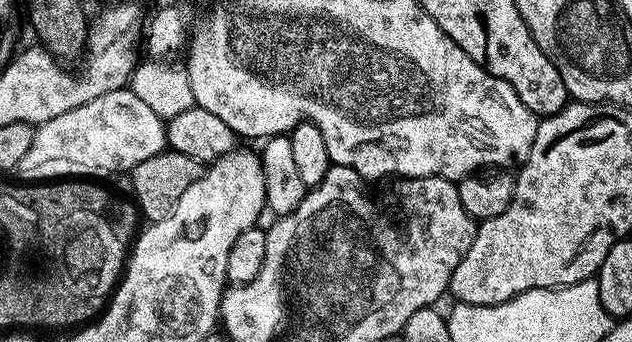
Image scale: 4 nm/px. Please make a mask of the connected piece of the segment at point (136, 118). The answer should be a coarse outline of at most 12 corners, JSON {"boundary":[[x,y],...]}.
{"boundary":[[129,87],[36,126],[33,179],[131,171],[167,147]]}

